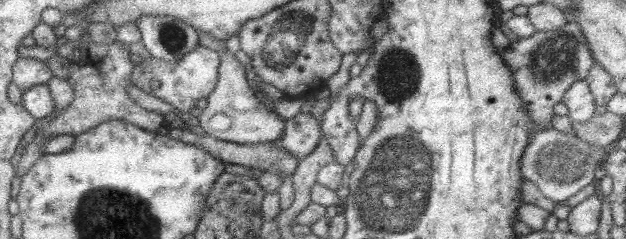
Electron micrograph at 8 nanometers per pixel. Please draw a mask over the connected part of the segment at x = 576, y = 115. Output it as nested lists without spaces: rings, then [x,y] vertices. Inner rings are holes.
[[[586,80],[574,82],[563,95],[563,102],[572,122],[584,123],[595,114],[597,104]]]

